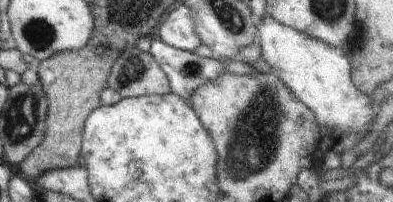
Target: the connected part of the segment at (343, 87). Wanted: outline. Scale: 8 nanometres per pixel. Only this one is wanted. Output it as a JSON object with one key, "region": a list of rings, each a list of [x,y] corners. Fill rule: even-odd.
{"region":[[[263,16],[256,26],[257,43],[262,48],[260,58],[266,60],[271,72],[280,76],[292,94],[310,108],[320,124],[336,127],[339,136],[370,130],[376,111],[370,96],[354,86],[352,67],[344,48],[313,39],[272,16]]]}

